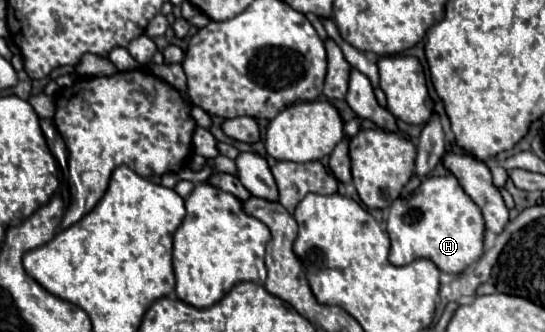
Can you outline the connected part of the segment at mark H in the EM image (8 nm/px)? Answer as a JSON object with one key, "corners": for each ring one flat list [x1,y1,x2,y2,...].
{"corners":[[453,175,427,177,413,195,393,201,387,219,387,235,391,239,389,261,393,265,407,265,425,257,443,273,457,275,483,255,485,221,479,205,471,201]]}

